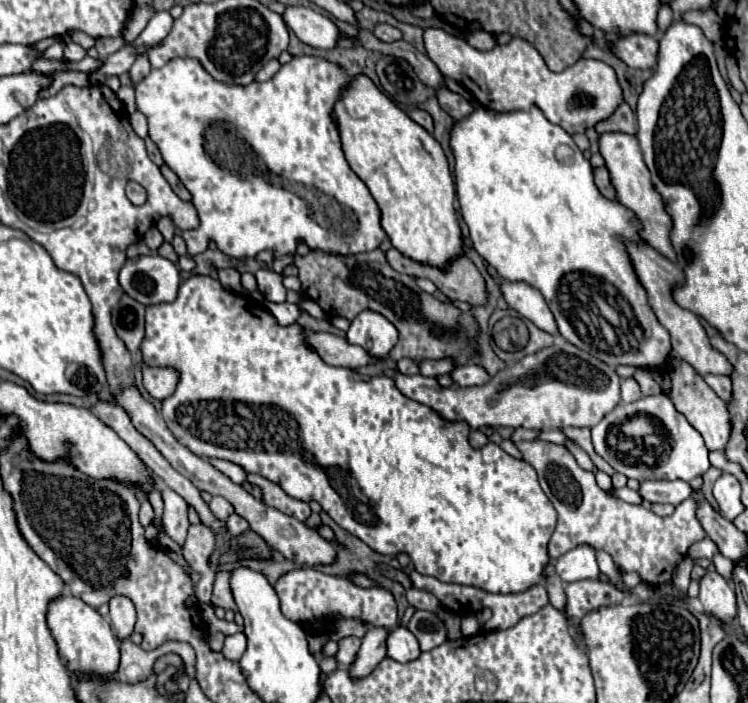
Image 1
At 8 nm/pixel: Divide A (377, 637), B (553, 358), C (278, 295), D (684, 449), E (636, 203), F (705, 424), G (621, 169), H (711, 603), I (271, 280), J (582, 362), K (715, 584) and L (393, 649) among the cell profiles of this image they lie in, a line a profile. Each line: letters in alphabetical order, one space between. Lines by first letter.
A
B J
C I
D
E G
F
H K
L

